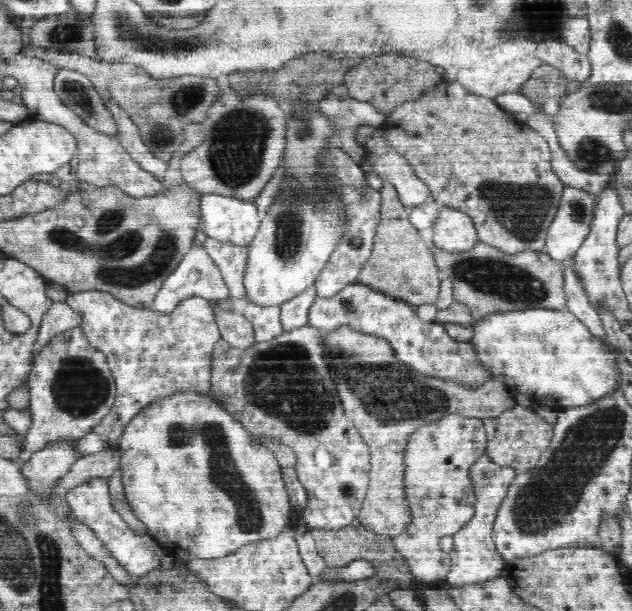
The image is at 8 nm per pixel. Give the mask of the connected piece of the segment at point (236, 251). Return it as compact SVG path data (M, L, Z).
M207 238L203 247L218 266L227 285L229 297L236 300L247 296L244 278L249 258L248 247L221 244L210 238Z

